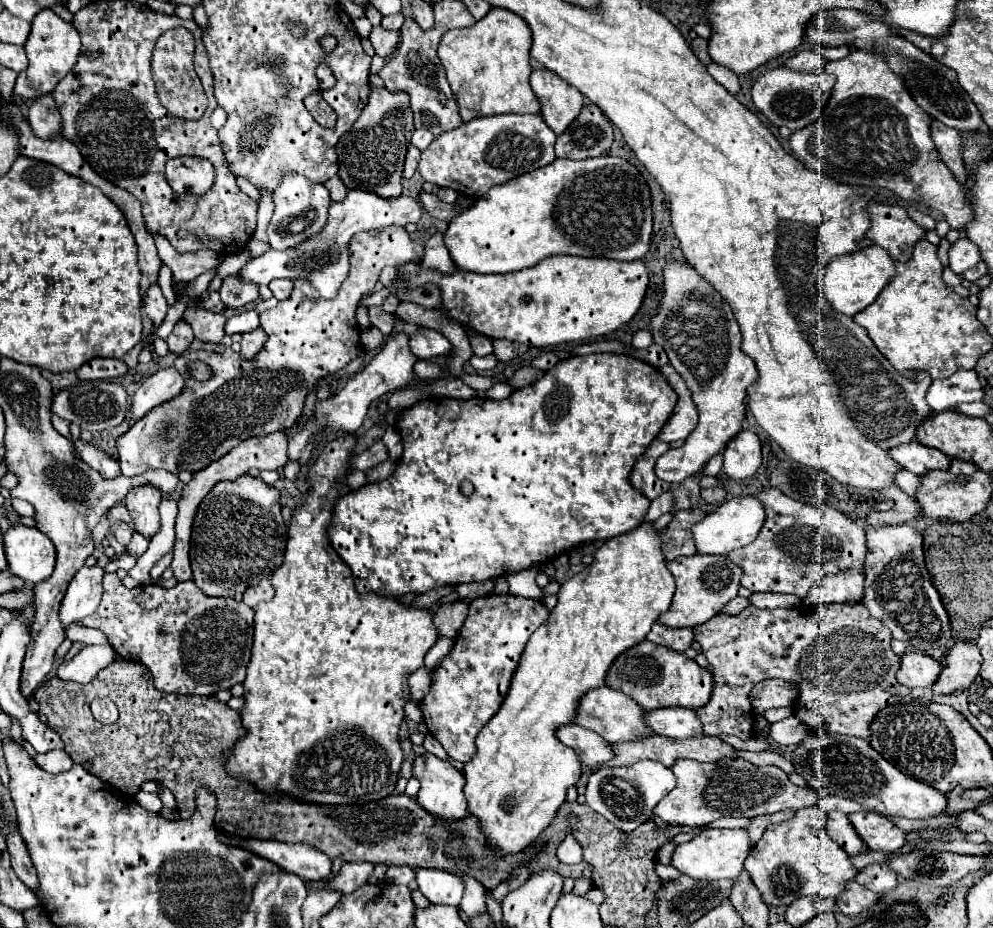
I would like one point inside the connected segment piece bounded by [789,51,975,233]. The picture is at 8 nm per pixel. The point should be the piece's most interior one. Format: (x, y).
(872, 134)

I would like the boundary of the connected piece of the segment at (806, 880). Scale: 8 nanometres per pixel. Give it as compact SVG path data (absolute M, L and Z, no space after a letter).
M819 807L799 809L793 819L771 825L751 849L745 869L753 877L767 907L787 907L801 895L837 897L843 891L843 883L855 877L851 857L827 835L825 817Z

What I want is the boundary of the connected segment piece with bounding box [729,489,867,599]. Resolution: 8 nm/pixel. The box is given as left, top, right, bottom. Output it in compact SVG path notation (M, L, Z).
M777 489L761 491L759 499L767 509L767 521L763 523L759 537L751 545L729 555L743 567L743 587L753 593L775 591L803 599L821 577L849 567L863 569L867 553L865 529L857 521L829 505L813 507L801 501L791 501Z

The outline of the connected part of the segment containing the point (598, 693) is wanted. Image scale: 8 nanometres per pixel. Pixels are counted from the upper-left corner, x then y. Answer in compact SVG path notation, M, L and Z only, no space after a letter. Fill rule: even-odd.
M595 687L587 691L577 705L575 713L575 723L599 733L607 743L617 743L617 741L631 741L631 739L643 739L651 735L651 729L643 725L643 709L631 701L631 697L623 695L621 691L615 691L611 687Z

